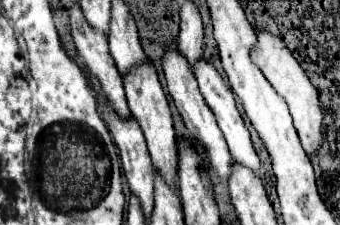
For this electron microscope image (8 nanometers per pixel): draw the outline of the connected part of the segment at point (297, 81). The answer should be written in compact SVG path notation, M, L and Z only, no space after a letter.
M256 30L256 44L252 48L252 62L262 70L262 74L266 76L266 80L272 84L272 88L286 100L290 114L294 118L294 126L298 130L298 136L302 140L302 146L306 150L306 154L316 154L318 148L324 142L322 136L322 106L318 100L318 90L312 86L310 78L306 76L306 72L302 70L302 66L298 64L298 60L292 56L292 52L286 48L286 44L278 38L272 36L266 30Z

